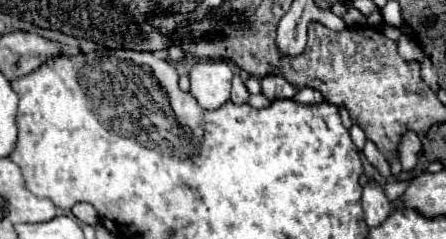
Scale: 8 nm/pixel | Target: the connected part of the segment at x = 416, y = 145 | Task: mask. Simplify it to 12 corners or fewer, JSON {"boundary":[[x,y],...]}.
{"boundary":[[404,131],[398,145],[398,159],[404,171],[416,167],[420,139]]}

